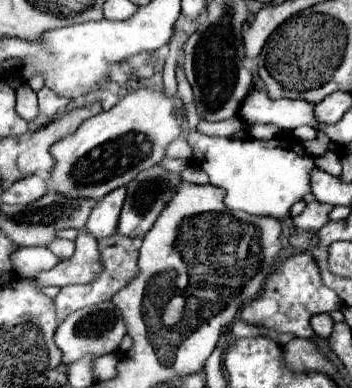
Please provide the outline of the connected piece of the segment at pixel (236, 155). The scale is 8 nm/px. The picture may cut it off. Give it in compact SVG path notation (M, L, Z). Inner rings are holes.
M195 132L185 134L185 138L193 148L191 164L207 172L213 186L227 190L225 204L233 210L285 220L289 218L289 208L311 192L309 172L315 168L315 158L305 152L293 134L283 134L273 140L231 140Z

